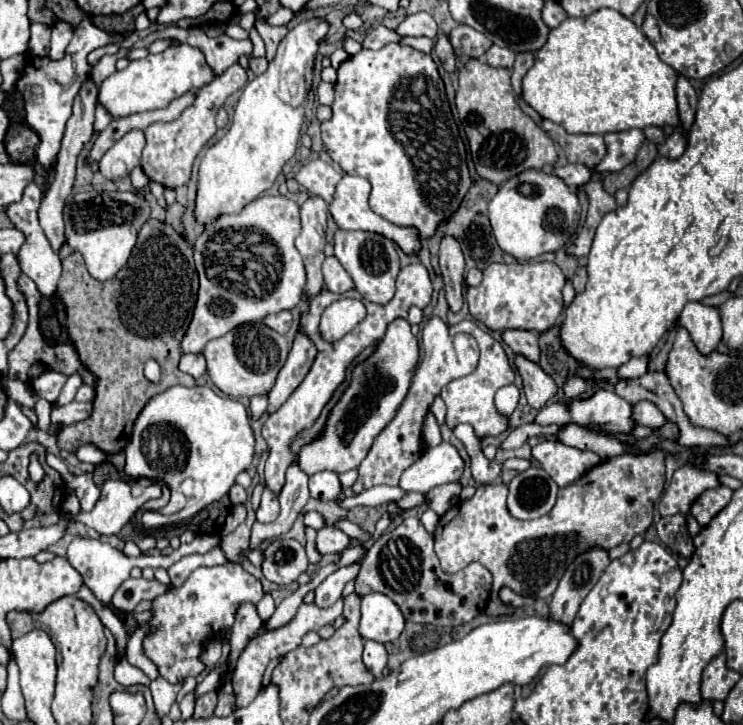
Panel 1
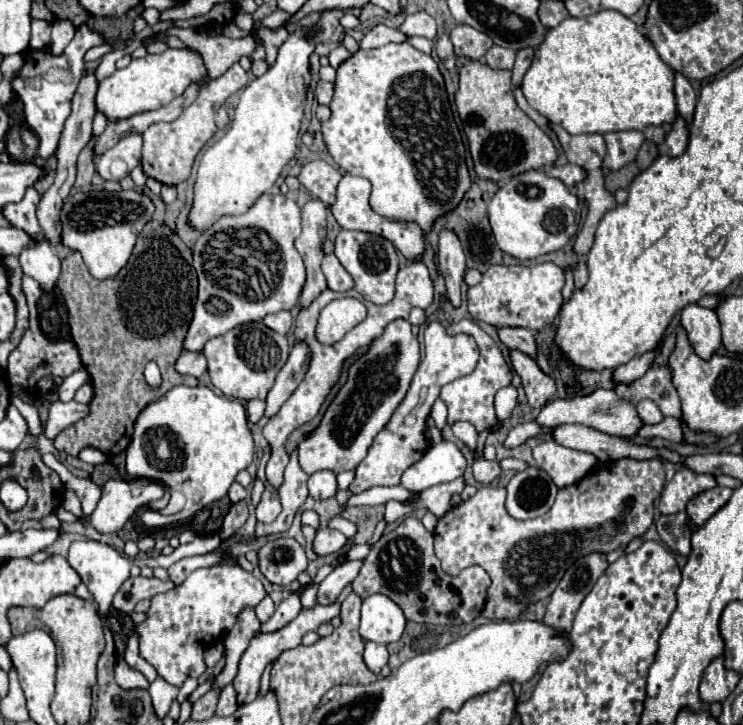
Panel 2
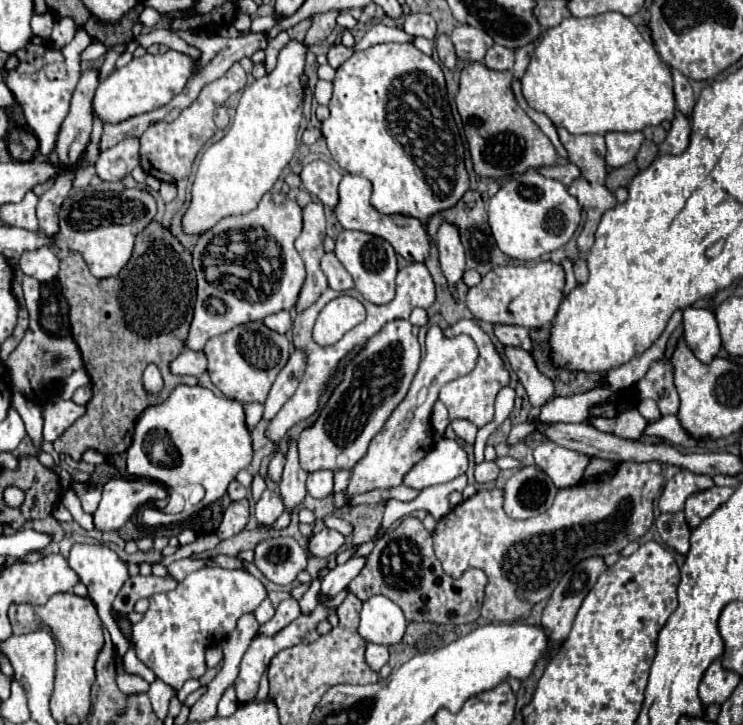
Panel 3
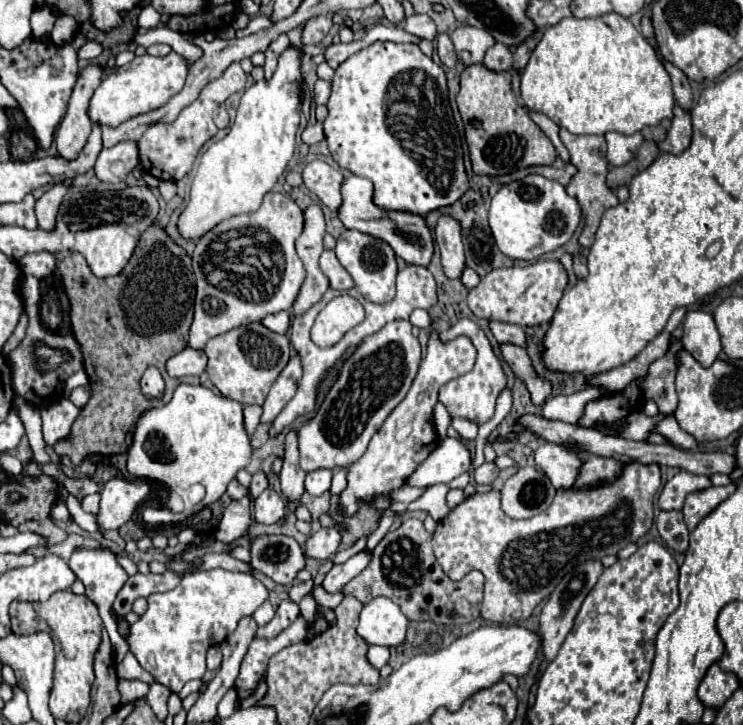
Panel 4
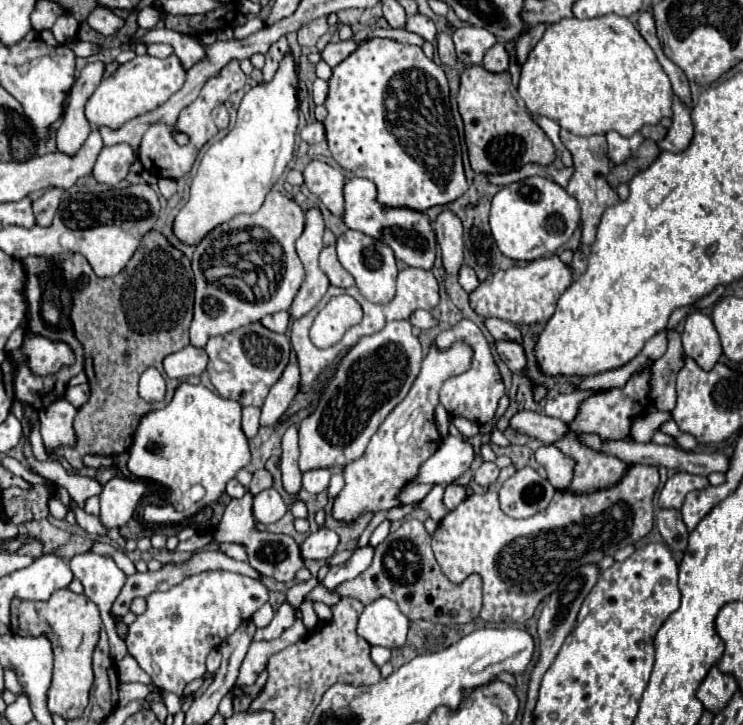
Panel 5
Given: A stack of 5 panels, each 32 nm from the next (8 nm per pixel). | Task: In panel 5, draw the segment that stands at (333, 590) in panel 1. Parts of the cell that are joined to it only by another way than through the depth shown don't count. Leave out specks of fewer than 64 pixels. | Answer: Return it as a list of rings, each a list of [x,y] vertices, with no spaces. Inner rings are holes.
[[[370,544],[362,546],[362,548],[356,548],[352,552],[352,556],[344,562],[344,564],[338,564],[338,566],[332,566],[326,574],[326,578],[322,580],[322,584],[328,588],[328,590],[334,590],[340,582],[346,582],[346,580],[352,580],[356,576],[360,576],[372,562],[372,556],[374,556],[374,548]]]

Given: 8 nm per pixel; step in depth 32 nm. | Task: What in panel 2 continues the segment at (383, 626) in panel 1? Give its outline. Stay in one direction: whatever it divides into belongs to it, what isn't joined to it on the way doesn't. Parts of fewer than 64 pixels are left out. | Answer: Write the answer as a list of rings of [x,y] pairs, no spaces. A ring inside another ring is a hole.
[[[372,594],[362,600],[360,636],[376,644],[398,642],[404,634],[406,618],[402,610],[384,594]]]

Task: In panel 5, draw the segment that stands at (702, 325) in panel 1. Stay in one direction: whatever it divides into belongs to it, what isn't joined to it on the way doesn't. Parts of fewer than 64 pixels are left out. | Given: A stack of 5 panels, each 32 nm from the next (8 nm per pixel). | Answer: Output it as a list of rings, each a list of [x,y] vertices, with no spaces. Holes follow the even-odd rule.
[[[692,312],[686,318],[684,332],[682,332],[682,346],[684,354],[692,358],[702,370],[712,370],[712,366],[722,356],[718,332],[708,314]]]

